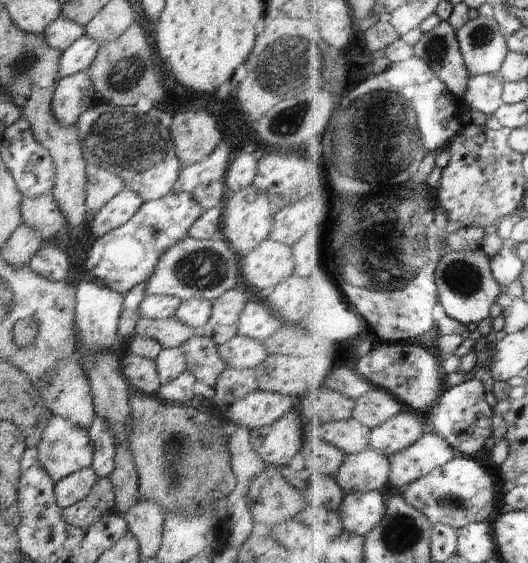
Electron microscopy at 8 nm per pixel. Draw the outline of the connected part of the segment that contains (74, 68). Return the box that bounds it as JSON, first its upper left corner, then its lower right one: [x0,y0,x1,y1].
[58,35,100,79]

